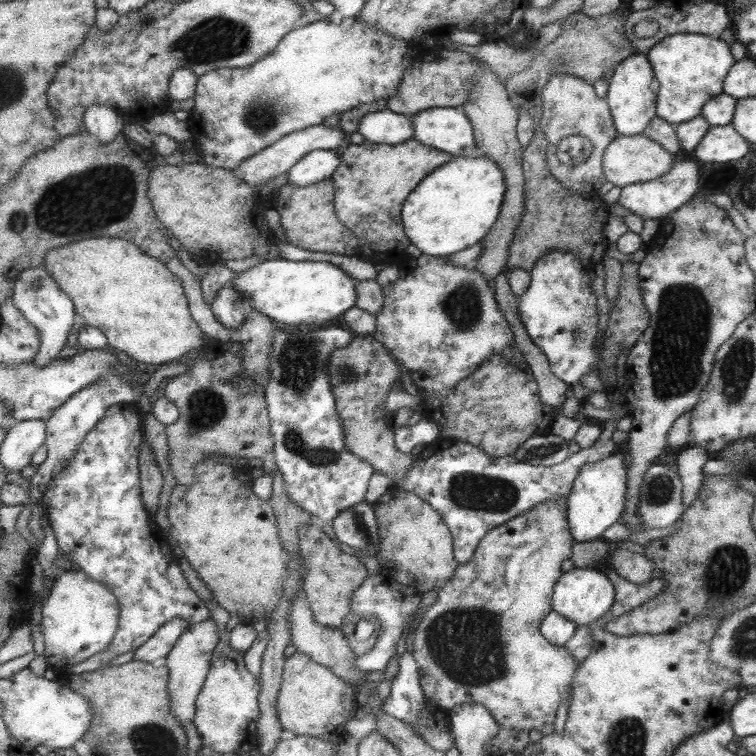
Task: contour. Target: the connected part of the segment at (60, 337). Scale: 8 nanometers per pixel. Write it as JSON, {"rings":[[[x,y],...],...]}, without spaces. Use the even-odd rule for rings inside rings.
{"rings":[[[44,265],[23,270],[14,280],[13,298],[17,308],[23,312],[29,322],[37,325],[42,334],[41,349],[33,360],[37,366],[47,366],[53,359],[57,358],[58,352],[64,348],[65,342],[67,342],[67,333],[77,315],[71,299],[64,292],[61,292],[57,285]]]}

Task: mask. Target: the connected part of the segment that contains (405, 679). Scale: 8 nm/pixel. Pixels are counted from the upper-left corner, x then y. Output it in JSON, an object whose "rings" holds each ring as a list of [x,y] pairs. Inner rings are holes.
{"rings":[[[404,652],[398,659],[398,671],[391,681],[391,692],[384,699],[382,709],[395,719],[407,724],[418,722],[418,712],[426,702],[426,696],[419,686],[421,677],[412,653]]]}

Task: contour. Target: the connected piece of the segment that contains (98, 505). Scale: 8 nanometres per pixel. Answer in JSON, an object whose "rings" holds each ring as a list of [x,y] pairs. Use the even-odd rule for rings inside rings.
{"rings":[[[133,404],[111,405],[104,417],[89,433],[71,460],[67,461],[62,472],[48,484],[43,507],[46,510],[51,530],[61,550],[73,564],[73,568],[85,571],[87,578],[107,587],[120,604],[118,630],[110,646],[99,655],[94,655],[71,668],[72,675],[88,673],[97,666],[107,666],[108,660],[134,651],[149,640],[165,622],[175,618],[185,620],[189,626],[207,620],[210,613],[181,574],[178,560],[170,548],[166,533],[146,513],[141,501],[141,476],[139,470],[140,445],[144,432],[144,418]]]}

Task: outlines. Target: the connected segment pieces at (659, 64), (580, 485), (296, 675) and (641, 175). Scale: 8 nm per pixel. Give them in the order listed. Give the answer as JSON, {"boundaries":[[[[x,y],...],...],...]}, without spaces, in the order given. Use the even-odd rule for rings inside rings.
{"boundaries":[[[[672,34],[671,36],[662,38],[646,52],[645,57],[650,61],[651,68],[654,70],[655,80],[657,80],[657,116],[674,126],[680,122],[687,122],[688,120],[701,115],[703,106],[711,99],[722,94],[722,84],[726,79],[726,75],[734,66],[734,60],[730,53],[730,46],[728,46],[724,41],[718,39],[716,36],[708,37],[707,35],[701,34]]],[[[622,444],[603,460],[584,465],[566,496],[567,522],[574,542],[601,538],[603,532],[620,520],[626,504],[626,461]]],[[[295,651],[285,659],[281,685],[276,697],[276,713],[287,735],[310,736],[326,741],[343,742],[344,724],[353,716],[356,692],[338,675],[321,666],[306,654]]],[[[617,134],[614,141],[607,146],[606,152],[603,153],[602,173],[613,186],[621,188],[637,182],[654,181],[656,178],[663,177],[664,174],[670,172],[676,162],[677,160],[673,158],[670,151],[659,146],[654,140],[646,138],[646,136],[625,137]]]]}

